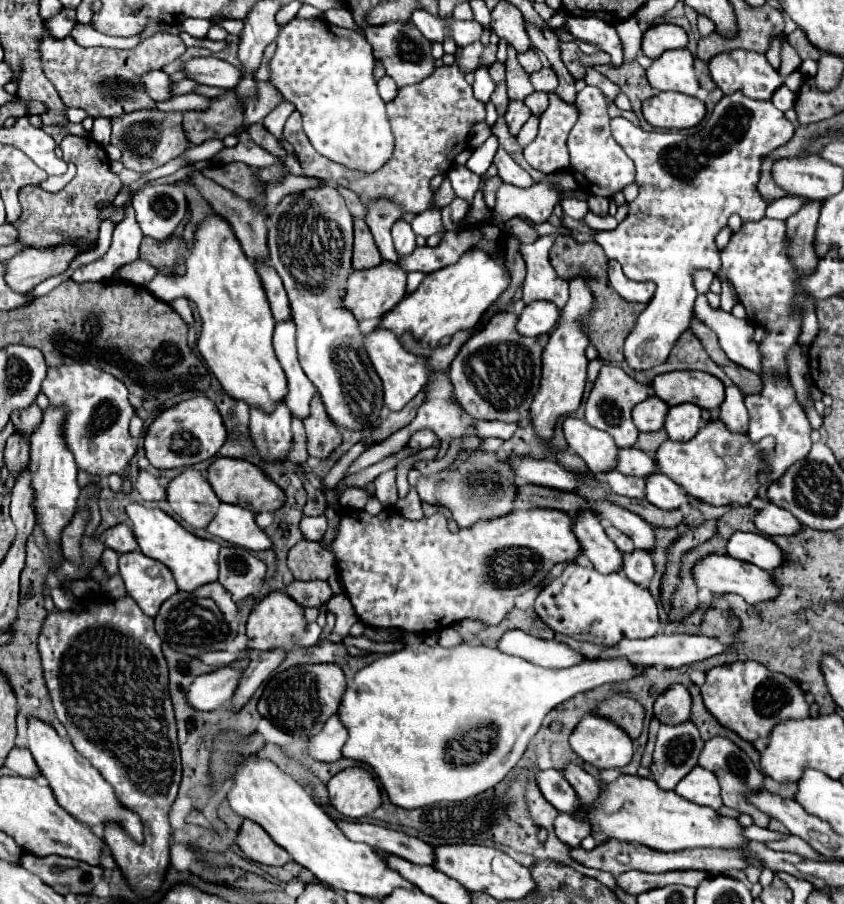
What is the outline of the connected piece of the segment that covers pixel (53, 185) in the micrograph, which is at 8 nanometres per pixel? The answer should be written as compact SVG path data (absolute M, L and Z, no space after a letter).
M68 164L68 172L64 176L50 176L46 182L40 184L40 188L44 188L46 192L58 192L74 178L74 174L76 174L76 166Z

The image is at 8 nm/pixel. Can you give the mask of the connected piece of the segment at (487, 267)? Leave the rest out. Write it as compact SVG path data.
M470 250L460 262L428 274L416 292L408 294L394 310L384 314L380 326L392 330L396 336L412 332L414 338L434 348L444 336L454 336L458 330L472 328L508 286L510 274L504 266L504 258L502 262L494 262L484 250Z

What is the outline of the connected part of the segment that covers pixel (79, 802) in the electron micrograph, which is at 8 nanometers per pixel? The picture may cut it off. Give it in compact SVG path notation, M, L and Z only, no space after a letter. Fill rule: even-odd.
M32 718L28 722L28 746L30 746L30 752L36 760L36 764L42 770L44 778L48 780L50 788L54 790L58 804L66 812L70 812L70 816L74 816L78 822L88 824L92 828L104 826L106 822L116 822L134 840L138 840L138 842L144 840L144 828L142 828L142 820L138 818L138 814L134 814L132 810L128 810L120 804L118 796L114 794L114 788L102 778L102 774L84 756L80 756L74 750L74 746L66 738L62 738L52 726L48 726L42 720Z

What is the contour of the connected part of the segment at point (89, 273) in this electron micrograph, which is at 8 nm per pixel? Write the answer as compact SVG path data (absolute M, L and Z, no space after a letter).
M132 206L126 208L126 218L120 222L114 230L112 244L108 252L90 264L80 266L74 274L72 280L76 282L94 282L94 280L108 280L120 266L134 262L140 256L140 242L142 242L142 232L140 226L134 218Z

